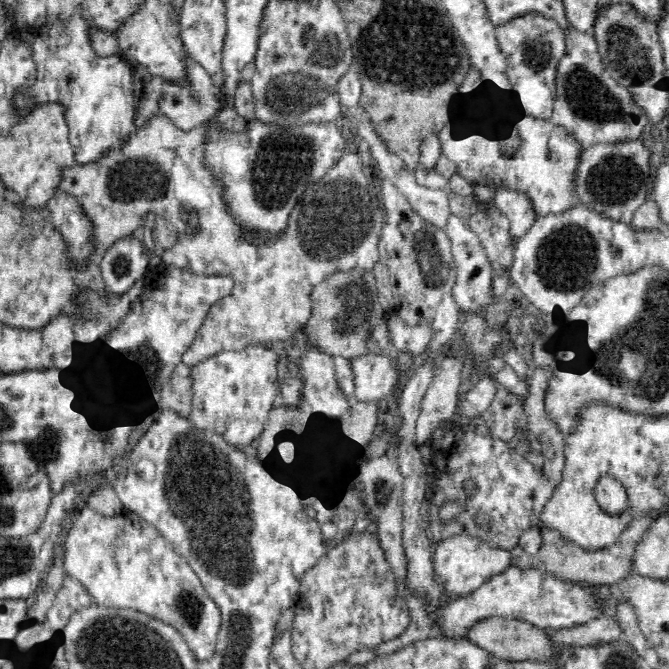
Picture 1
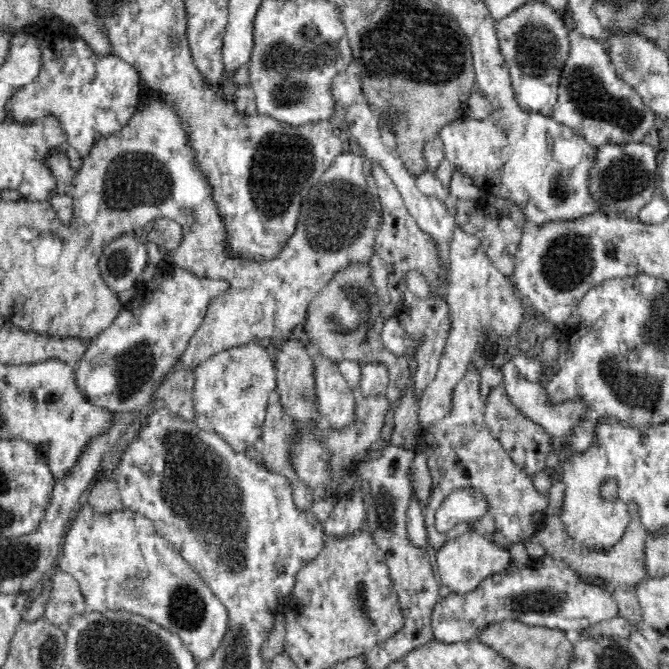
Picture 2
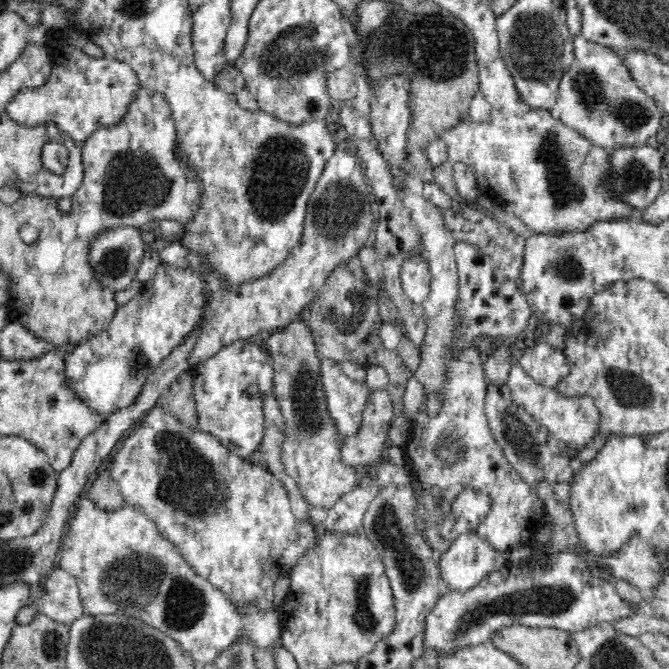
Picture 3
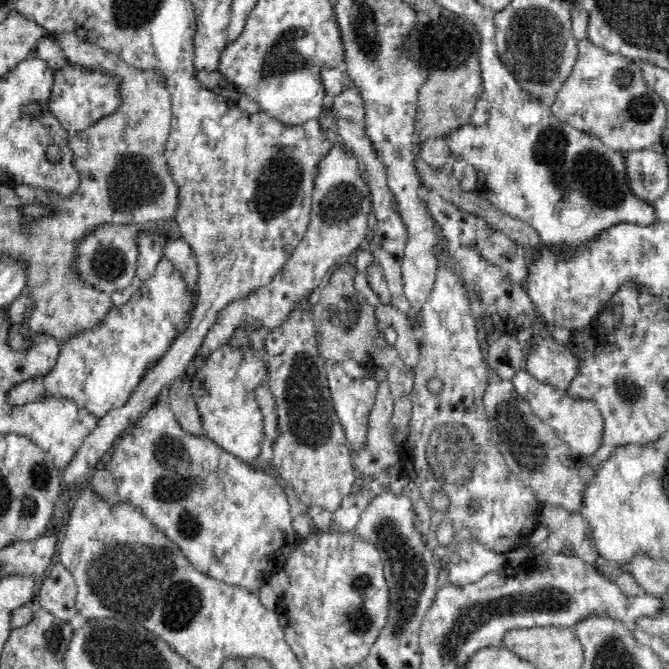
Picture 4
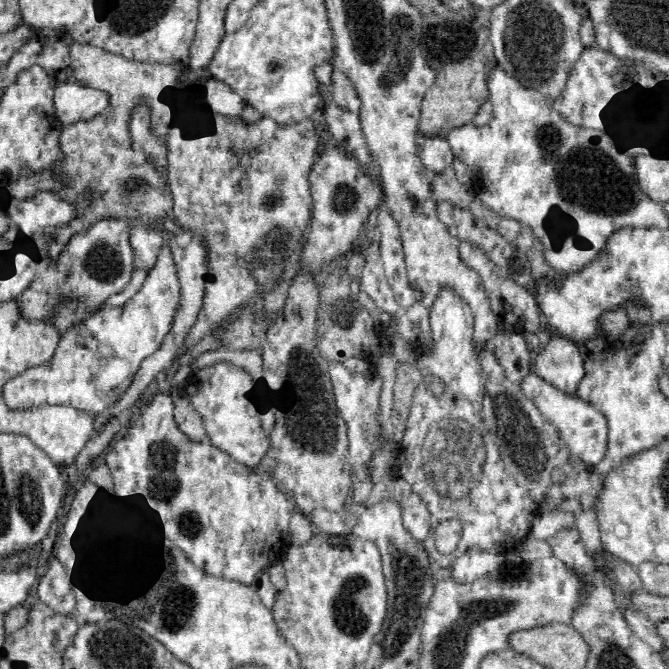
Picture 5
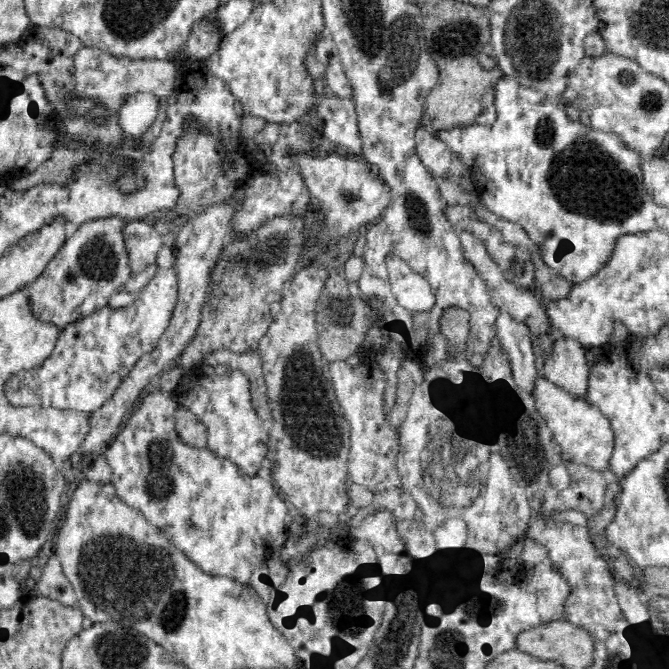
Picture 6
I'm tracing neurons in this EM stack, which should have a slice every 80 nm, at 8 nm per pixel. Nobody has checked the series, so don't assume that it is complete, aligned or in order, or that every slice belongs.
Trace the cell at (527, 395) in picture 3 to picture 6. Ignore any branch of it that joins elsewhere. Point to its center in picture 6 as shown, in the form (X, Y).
(585, 435)

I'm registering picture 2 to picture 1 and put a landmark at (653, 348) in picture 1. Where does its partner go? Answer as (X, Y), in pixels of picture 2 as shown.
(653, 348)

